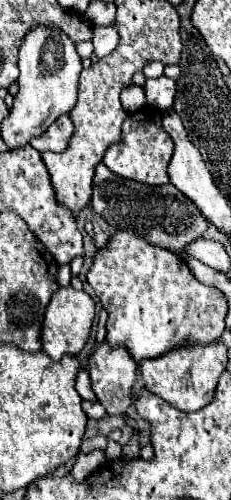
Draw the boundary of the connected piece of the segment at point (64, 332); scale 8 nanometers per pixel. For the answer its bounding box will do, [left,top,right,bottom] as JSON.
[42,286,94,360]

